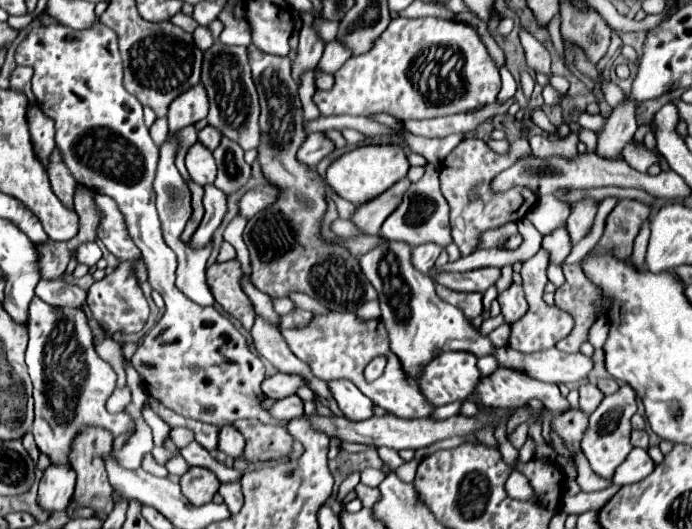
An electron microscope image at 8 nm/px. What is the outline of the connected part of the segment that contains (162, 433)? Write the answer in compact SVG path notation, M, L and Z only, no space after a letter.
M142 408L142 416L144 416L144 420L148 422L148 426L152 428L152 434L154 434L154 444L156 446L162 446L162 440L166 438L166 436L170 436L170 426L156 414L156 412L152 412L150 408Z

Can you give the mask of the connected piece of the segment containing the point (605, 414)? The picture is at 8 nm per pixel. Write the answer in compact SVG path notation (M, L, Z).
M624 384L624 386L620 386L620 390L616 394L604 396L600 406L588 418L588 432L582 442L582 452L588 458L590 468L606 480L612 478L614 470L626 460L626 456L632 450L630 418L634 412L636 412L636 392L628 384Z

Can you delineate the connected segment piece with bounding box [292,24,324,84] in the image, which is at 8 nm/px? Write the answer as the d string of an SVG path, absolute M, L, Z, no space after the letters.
M304 24L302 32L300 32L298 54L296 54L296 60L292 62L292 78L298 84L300 84L300 78L304 72L316 68L322 52L324 52L324 42L316 36L316 32L308 24Z

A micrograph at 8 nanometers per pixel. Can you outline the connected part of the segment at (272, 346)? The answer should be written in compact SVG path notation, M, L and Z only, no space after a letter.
M256 314L256 320L254 320L254 326L252 326L250 334L254 338L254 346L256 346L258 354L264 356L276 370L286 372L286 374L300 374L300 376L308 378L308 386L318 396L330 398L330 390L328 390L326 382L316 378L310 372L310 368L292 354L292 350L288 348L286 340L282 338L282 334L276 326L272 326L268 320L264 320L262 316Z

